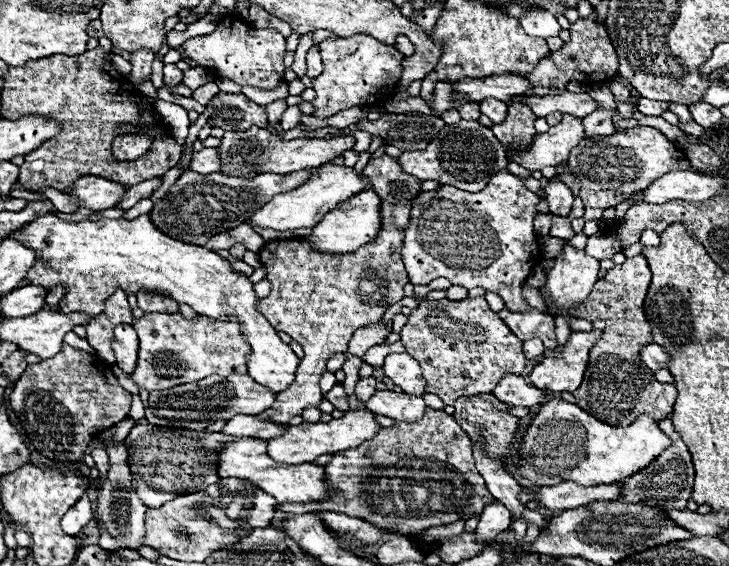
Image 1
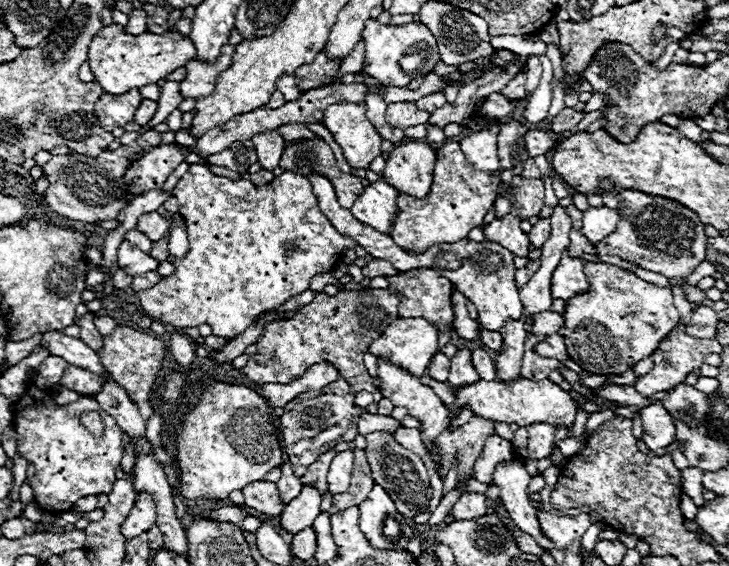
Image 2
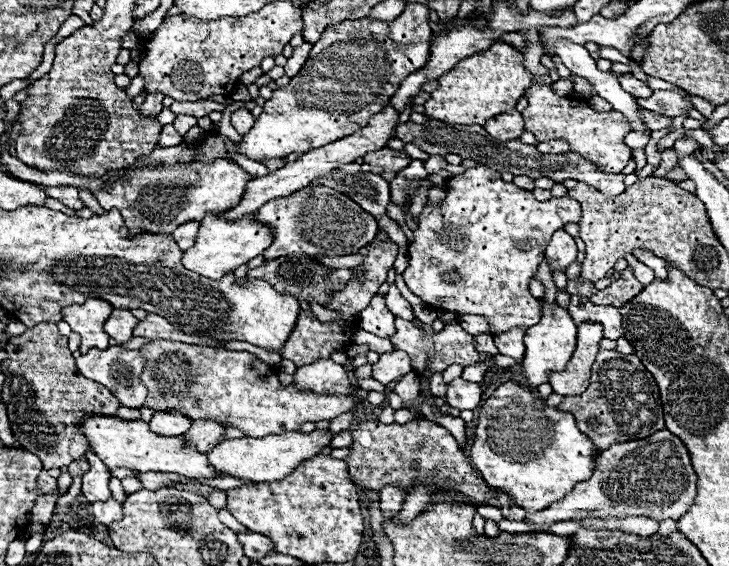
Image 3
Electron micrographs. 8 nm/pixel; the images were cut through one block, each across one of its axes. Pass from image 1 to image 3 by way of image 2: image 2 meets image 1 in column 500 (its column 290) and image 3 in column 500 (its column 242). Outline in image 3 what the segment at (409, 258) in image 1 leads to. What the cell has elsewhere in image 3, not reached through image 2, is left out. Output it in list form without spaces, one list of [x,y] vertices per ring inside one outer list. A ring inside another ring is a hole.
[[[476,166],[464,174],[458,174],[446,184],[446,198],[440,204],[426,200],[422,214],[418,216],[418,228],[414,230],[414,240],[410,244],[410,264],[406,268],[406,286],[428,306],[438,310],[450,310],[456,314],[476,314],[490,320],[490,332],[498,334],[508,328],[530,328],[540,320],[540,300],[528,292],[528,282],[534,278],[542,254],[552,234],[564,228],[566,222],[580,220],[580,204],[570,196],[552,198],[540,202],[530,190],[522,190],[512,182],[504,182],[500,172]],[[458,272],[460,280],[456,284],[446,282],[442,274]]]

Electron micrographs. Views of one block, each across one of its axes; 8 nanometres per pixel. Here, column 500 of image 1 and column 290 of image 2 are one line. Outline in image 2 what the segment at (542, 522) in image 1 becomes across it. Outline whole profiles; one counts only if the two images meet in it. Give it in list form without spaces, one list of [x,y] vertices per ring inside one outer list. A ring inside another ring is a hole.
[[[288,460],[282,464],[282,476],[280,476],[280,480],[276,482],[276,486],[278,486],[278,492],[280,492],[280,500],[282,500],[284,504],[290,504],[290,502],[294,500],[294,496],[300,494],[302,482],[300,482],[300,478],[294,476]]]

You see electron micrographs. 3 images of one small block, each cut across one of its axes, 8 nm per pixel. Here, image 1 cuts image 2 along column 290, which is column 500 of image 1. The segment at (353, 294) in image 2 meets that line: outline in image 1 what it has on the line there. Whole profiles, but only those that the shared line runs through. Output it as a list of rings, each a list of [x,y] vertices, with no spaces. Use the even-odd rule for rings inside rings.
[[[482,296],[422,302],[408,316],[408,324],[400,330],[400,336],[406,352],[422,366],[426,390],[438,394],[446,406],[452,406],[462,396],[492,392],[504,374],[520,374],[526,366],[522,340],[490,310]]]

